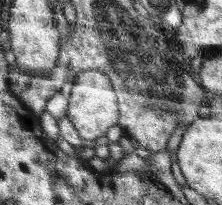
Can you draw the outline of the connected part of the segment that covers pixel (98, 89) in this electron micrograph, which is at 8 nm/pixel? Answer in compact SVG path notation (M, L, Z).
M94 69L77 74L73 81L66 113L66 119L72 122L78 134L86 140L94 140L98 136L104 136L108 128L119 125L120 114L116 93L107 73Z

